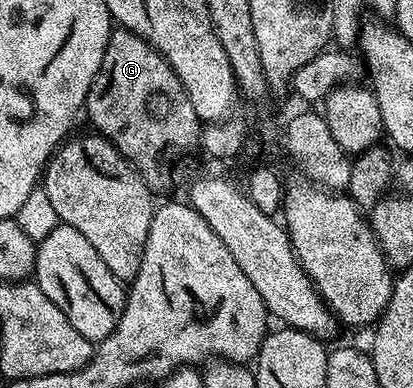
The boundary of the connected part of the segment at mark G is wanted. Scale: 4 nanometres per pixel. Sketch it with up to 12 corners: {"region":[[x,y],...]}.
{"region":[[113,31],[96,127],[156,194],[202,121],[170,62]]}

